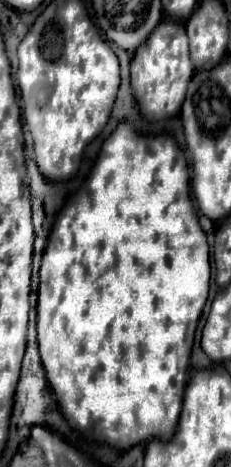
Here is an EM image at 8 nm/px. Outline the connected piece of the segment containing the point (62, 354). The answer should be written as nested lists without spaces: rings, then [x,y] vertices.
[[[119,121],[115,131],[103,143],[90,177],[59,211],[53,231],[47,239],[47,247],[45,247],[41,271],[39,271],[41,281],[39,281],[39,301],[37,301],[37,341],[39,341],[41,361],[47,373],[47,381],[53,387],[57,401],[61,405],[61,411],[73,429],[81,431],[83,435],[91,435],[97,441],[115,445],[119,449],[129,449],[151,437],[159,437],[167,441],[173,435],[181,413],[183,389],[187,383],[187,365],[189,365],[197,321],[201,317],[201,311],[209,295],[209,277],[211,277],[209,245],[189,197],[187,159],[177,155],[179,155],[179,149],[171,135],[147,137],[135,131],[131,123]]]

